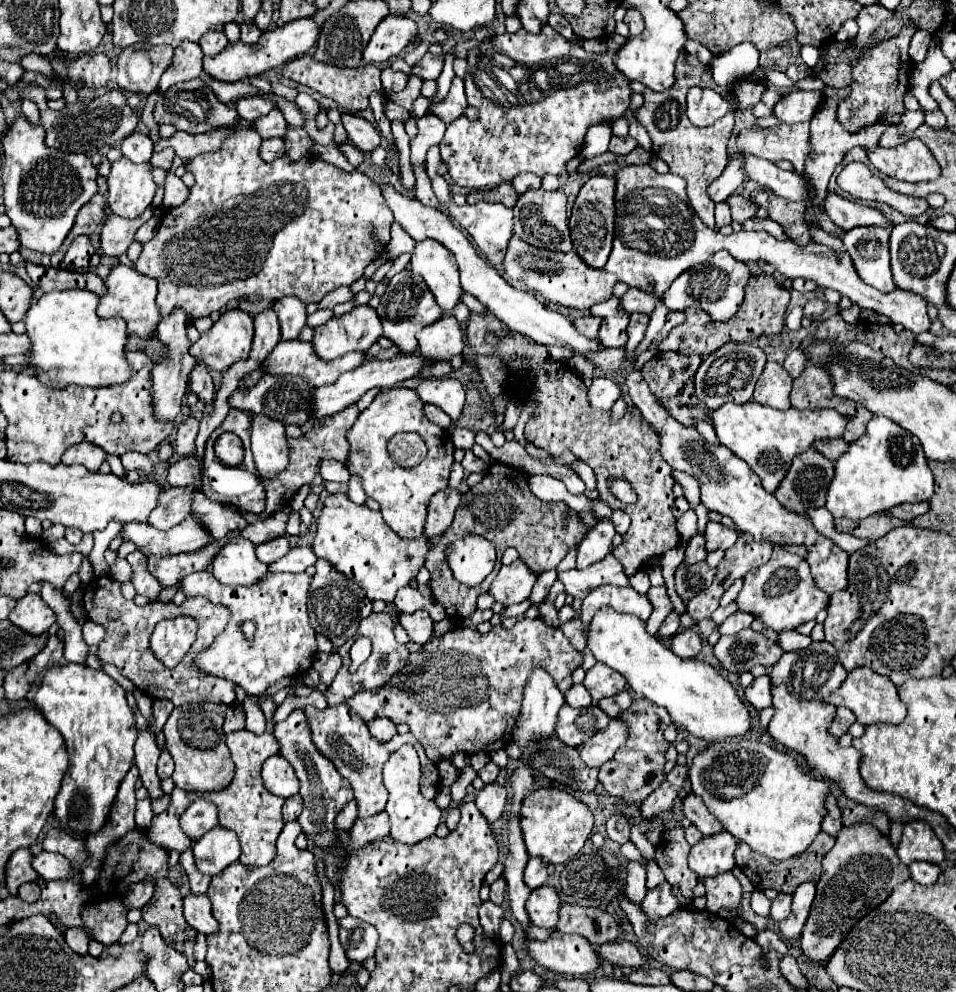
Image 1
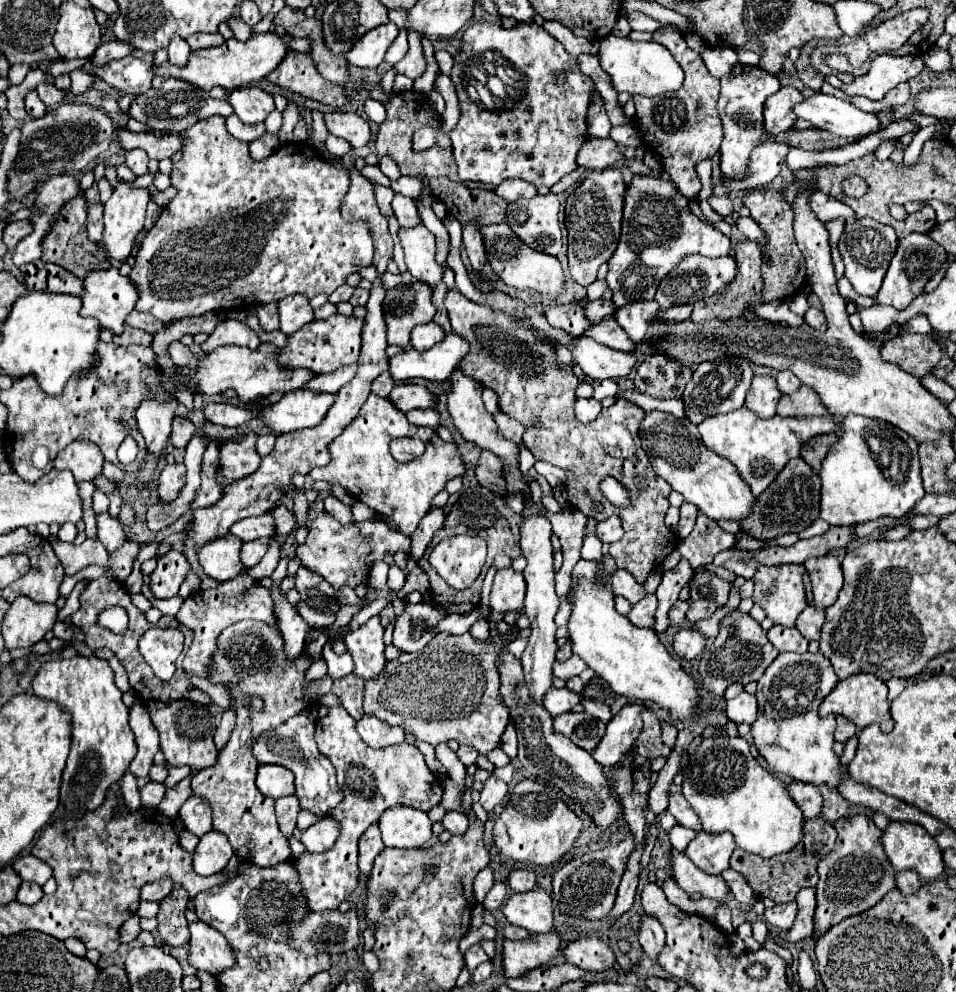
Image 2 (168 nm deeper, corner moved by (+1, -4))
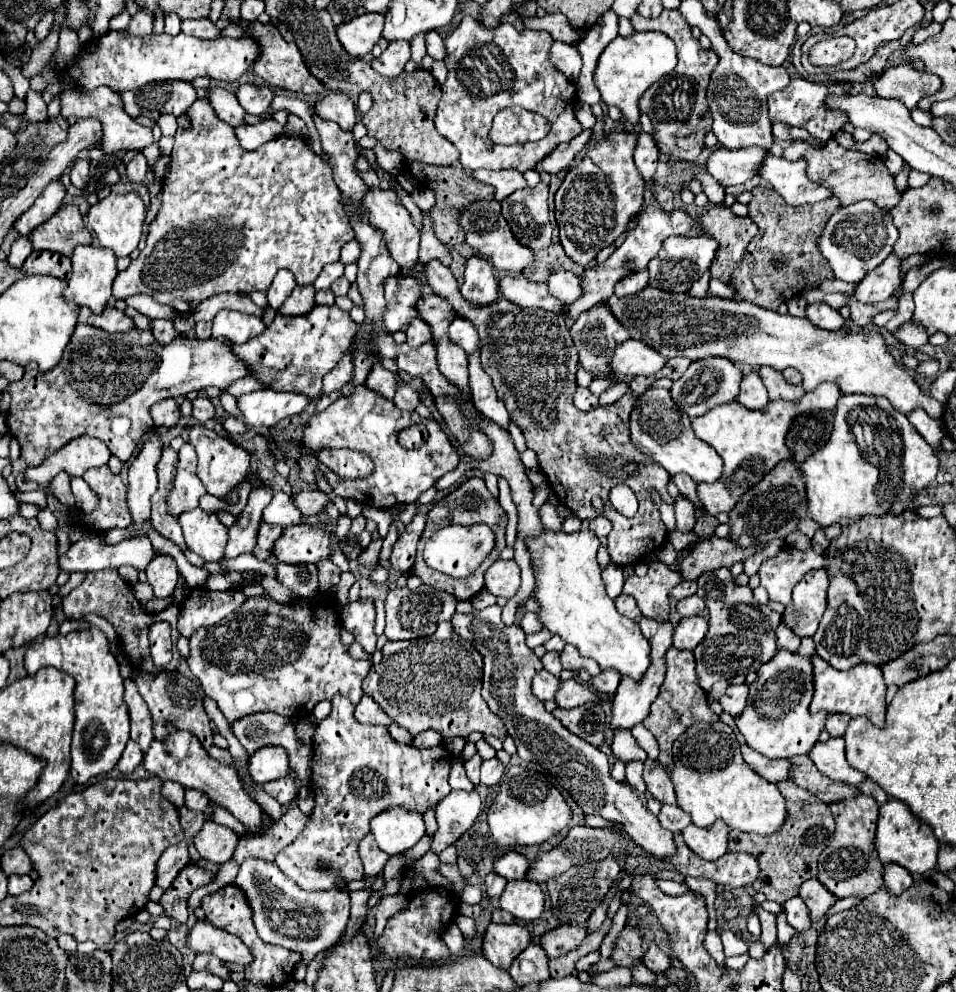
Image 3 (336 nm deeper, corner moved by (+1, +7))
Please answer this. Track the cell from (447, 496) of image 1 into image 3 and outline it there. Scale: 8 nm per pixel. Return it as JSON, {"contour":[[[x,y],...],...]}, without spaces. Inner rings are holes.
{"contour":[[[416,514],[414,520],[404,528],[404,532],[398,536],[396,544],[392,546],[392,554],[390,554],[390,568],[398,570],[398,572],[408,572],[414,564],[416,558],[416,544],[420,540],[420,534],[424,530],[424,514]]]}

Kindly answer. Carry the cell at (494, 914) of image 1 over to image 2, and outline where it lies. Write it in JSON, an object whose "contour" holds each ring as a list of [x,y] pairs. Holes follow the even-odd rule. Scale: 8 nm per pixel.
{"contour":[[[475,944],[466,951],[466,955],[464,955],[464,961],[466,961],[466,967],[468,967],[468,971],[470,971],[470,975],[474,973],[474,969],[480,965],[480,963],[484,963],[484,961],[488,961],[488,955],[484,953],[484,949],[480,947],[480,944]]]}

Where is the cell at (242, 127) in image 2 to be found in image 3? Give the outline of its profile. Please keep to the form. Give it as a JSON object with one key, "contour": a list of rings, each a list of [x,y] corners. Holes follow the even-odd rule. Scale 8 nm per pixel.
{"contour":[[[214,86],[208,88],[208,102],[212,106],[212,110],[216,112],[216,116],[220,116],[220,120],[228,122],[230,126],[240,126],[244,124],[244,108],[238,104],[238,100],[234,98],[232,92]]]}

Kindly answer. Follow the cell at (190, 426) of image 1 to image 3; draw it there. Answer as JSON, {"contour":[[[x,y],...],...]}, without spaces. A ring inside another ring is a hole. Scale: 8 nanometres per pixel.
{"contour":[[[172,398],[160,400],[150,408],[150,416],[154,420],[154,426],[164,426],[164,428],[172,428],[176,426],[176,422],[180,420],[180,412],[178,412],[178,404]]]}

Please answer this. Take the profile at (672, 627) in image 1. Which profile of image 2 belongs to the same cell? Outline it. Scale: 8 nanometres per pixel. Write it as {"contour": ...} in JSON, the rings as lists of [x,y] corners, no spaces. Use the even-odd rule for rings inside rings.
{"contour":[[[678,601],[670,611],[668,611],[668,619],[670,619],[670,625],[680,625],[684,619],[686,619],[686,611],[688,611],[688,605],[686,601]]]}

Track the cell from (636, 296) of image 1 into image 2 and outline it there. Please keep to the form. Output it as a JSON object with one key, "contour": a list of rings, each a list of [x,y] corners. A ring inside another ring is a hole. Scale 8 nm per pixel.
{"contour":[[[598,299],[598,301],[592,301],[592,303],[584,301],[582,305],[586,307],[588,319],[592,319],[592,323],[600,323],[604,317],[616,315],[616,311],[618,311],[618,307],[614,305],[614,301],[602,301],[602,299]]]}

